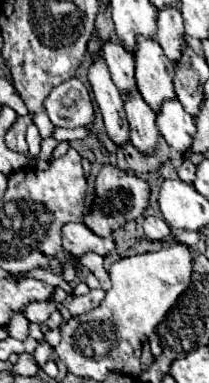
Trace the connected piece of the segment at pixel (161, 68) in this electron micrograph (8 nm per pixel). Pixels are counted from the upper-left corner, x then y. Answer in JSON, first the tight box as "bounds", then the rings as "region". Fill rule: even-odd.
{"bounds":[134,35,174,111],"region":[[[136,35],[136,51],[134,51],[134,63],[136,63],[136,85],[146,103],[158,111],[162,105],[162,99],[174,97],[174,63],[164,55],[158,41],[148,39],[144,35]]]}

